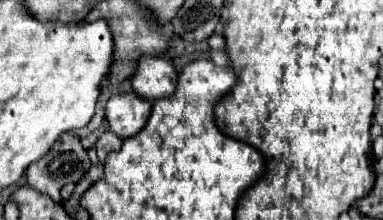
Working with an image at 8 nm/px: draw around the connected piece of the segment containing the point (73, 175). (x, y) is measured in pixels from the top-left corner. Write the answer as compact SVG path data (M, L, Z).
M63 134L39 162L29 166L27 182L35 190L49 194L55 202L61 202L59 190L65 184L83 178L89 166L89 156L79 138L73 134Z

